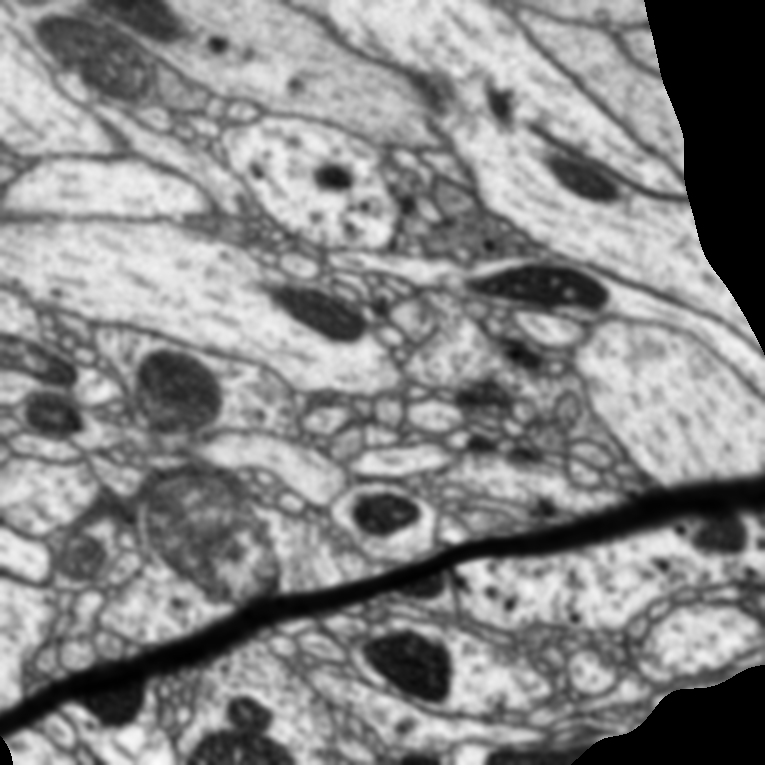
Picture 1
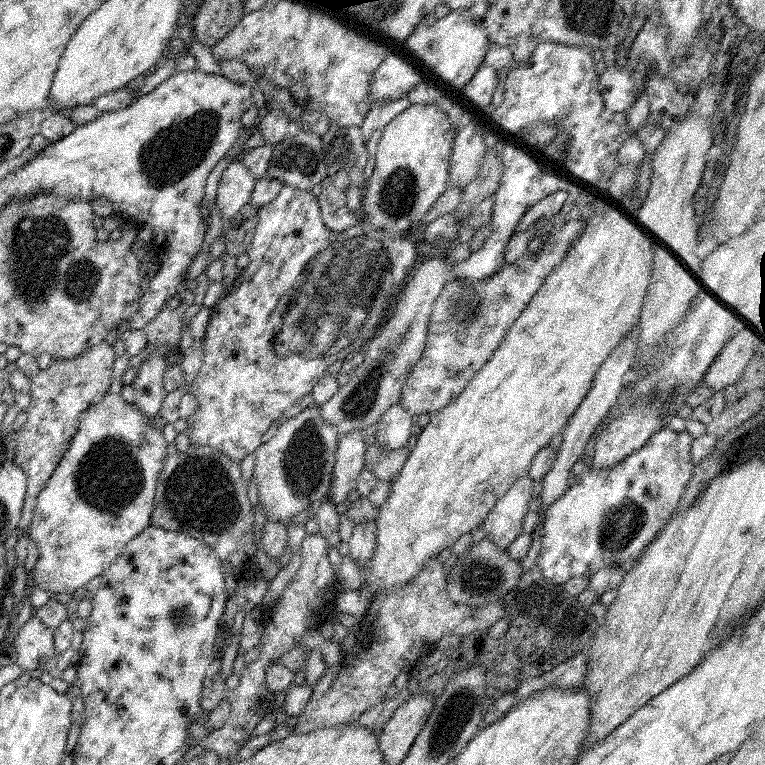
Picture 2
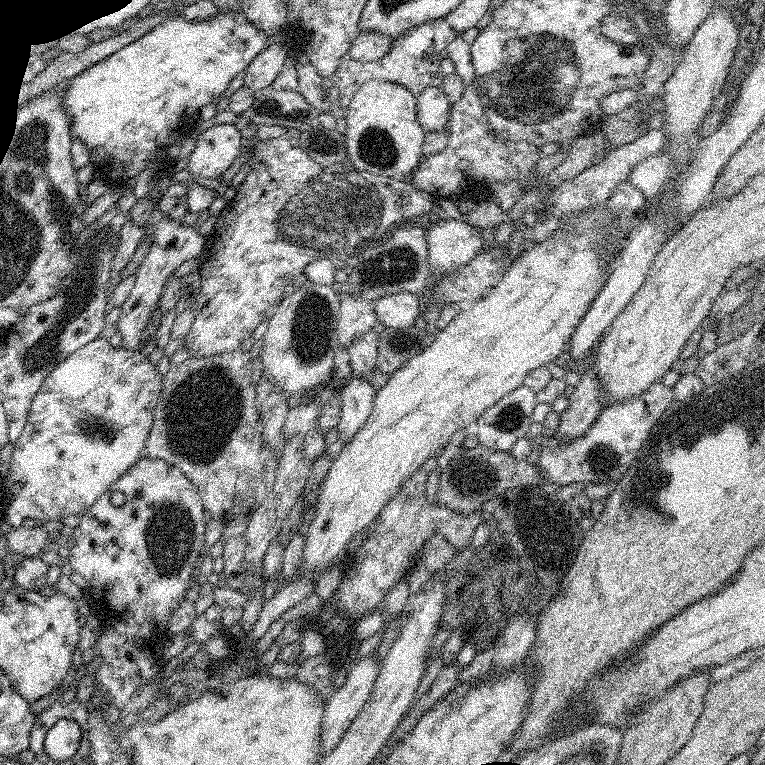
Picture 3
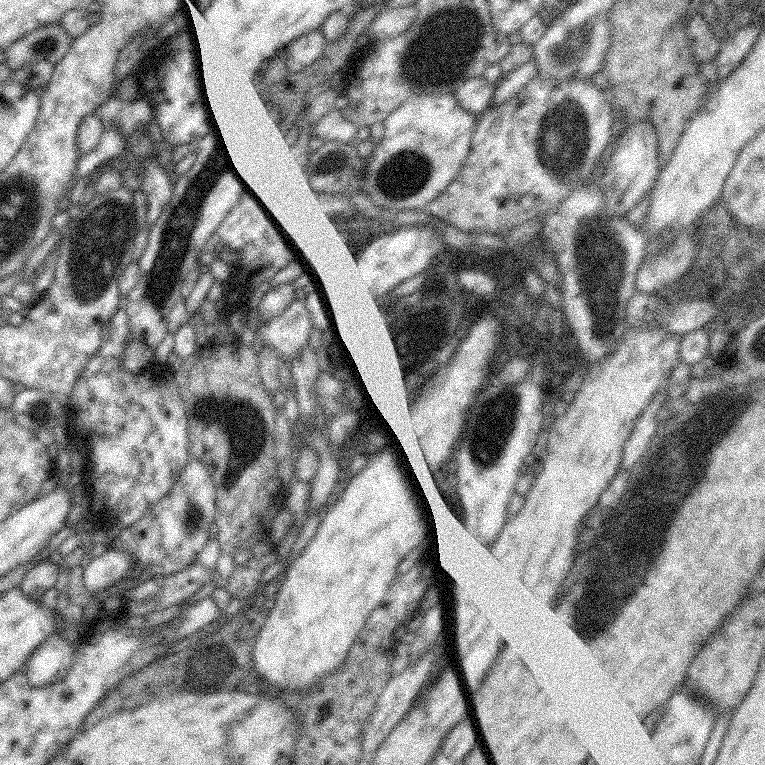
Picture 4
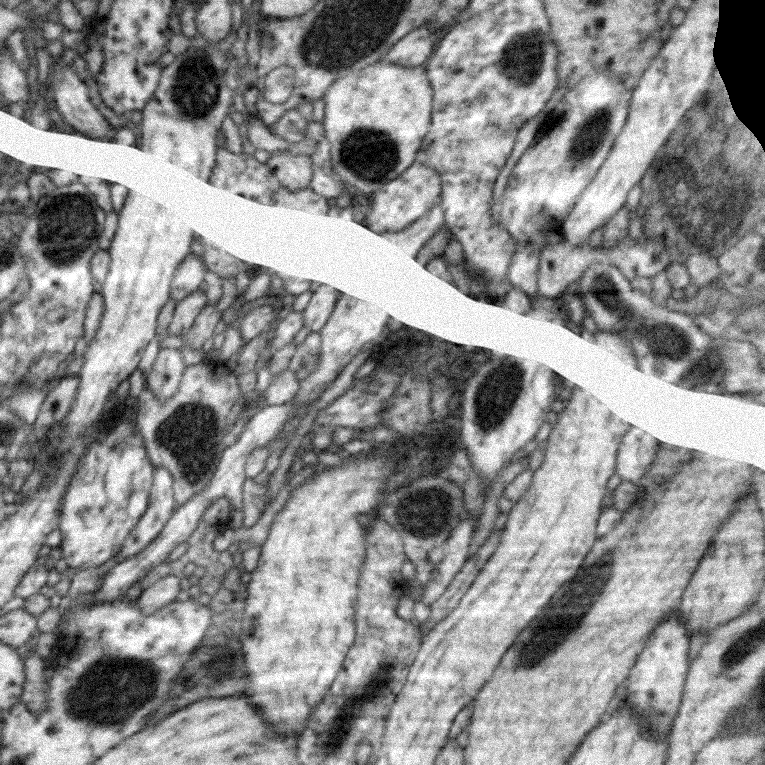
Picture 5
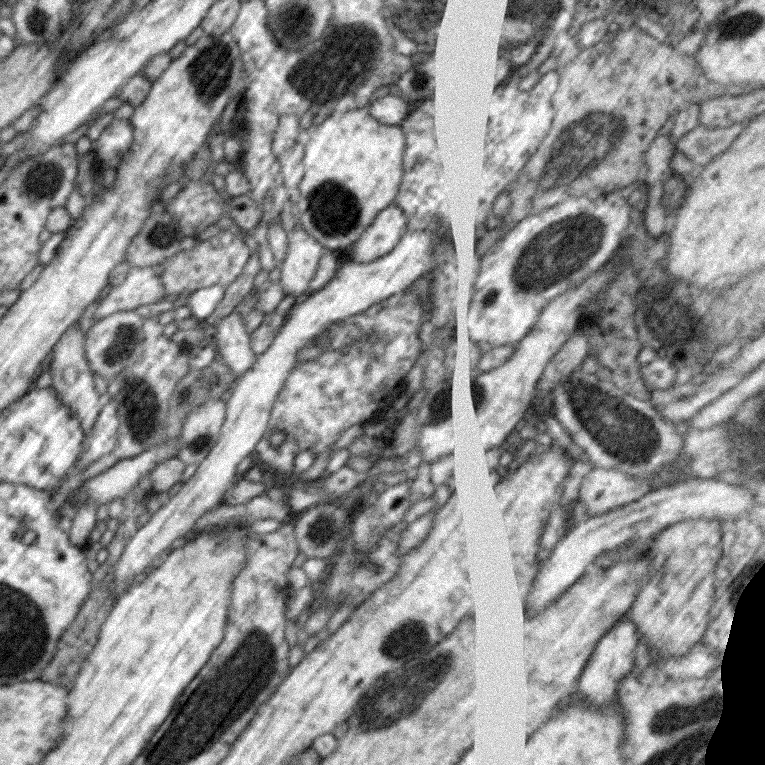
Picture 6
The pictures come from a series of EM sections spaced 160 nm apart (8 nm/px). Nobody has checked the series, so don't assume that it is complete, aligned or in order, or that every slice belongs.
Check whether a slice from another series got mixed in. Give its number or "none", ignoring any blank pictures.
none

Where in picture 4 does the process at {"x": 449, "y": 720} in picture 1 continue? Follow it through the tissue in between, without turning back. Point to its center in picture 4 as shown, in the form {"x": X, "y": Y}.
{"x": 41, "y": 358}

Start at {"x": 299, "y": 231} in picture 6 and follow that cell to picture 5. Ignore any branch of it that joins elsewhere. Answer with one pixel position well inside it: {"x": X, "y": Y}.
{"x": 320, "y": 309}

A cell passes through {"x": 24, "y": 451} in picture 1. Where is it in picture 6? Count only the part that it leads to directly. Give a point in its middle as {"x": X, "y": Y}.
{"x": 391, "y": 111}

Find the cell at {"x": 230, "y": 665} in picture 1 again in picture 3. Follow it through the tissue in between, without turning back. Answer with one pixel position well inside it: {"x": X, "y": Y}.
{"x": 22, "y": 236}

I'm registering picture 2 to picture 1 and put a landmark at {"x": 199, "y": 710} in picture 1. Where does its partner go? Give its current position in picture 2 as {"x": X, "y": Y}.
{"x": 97, "y": 247}

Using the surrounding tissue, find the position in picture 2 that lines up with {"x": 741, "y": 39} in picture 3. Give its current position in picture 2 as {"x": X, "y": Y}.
{"x": 728, "y": 93}

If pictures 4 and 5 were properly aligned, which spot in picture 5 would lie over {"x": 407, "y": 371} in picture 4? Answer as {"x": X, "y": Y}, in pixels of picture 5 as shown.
{"x": 394, "y": 376}

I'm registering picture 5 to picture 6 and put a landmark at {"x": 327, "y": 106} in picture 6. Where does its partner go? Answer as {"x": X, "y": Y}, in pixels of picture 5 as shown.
{"x": 341, "y": 75}

